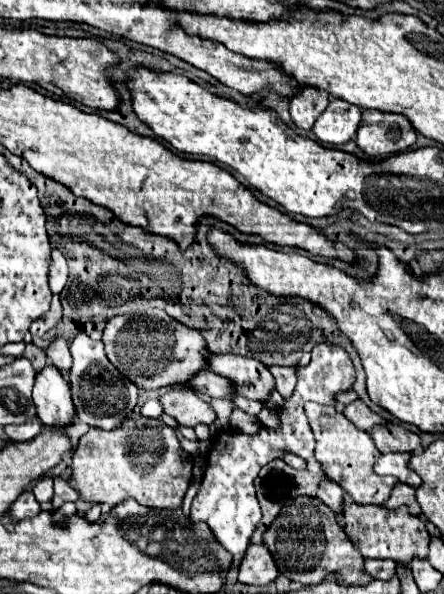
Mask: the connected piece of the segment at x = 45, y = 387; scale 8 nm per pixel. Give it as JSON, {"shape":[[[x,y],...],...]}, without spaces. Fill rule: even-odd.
{"shape":[[[44,367],[36,375],[32,397],[36,413],[46,427],[68,427],[74,423],[70,383],[56,367]]]}

